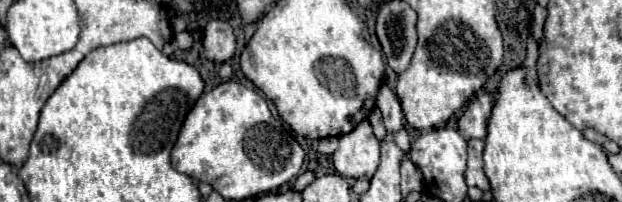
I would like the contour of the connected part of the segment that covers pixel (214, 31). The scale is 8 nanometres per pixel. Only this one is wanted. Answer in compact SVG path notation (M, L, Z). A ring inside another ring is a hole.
M210 20L204 28L202 46L208 60L214 62L230 60L236 52L236 36L232 26L222 20Z

